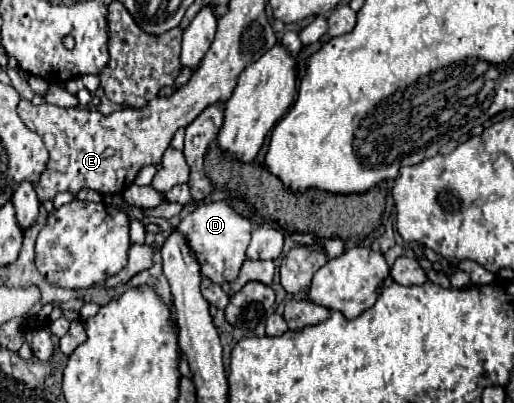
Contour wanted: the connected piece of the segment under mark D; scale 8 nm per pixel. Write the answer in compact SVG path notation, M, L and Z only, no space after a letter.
M226 201L196 207L178 223L176 231L184 235L188 247L192 249L202 277L208 277L216 285L232 283L238 277L240 267L246 261L246 247L250 243L250 219L236 213Z

